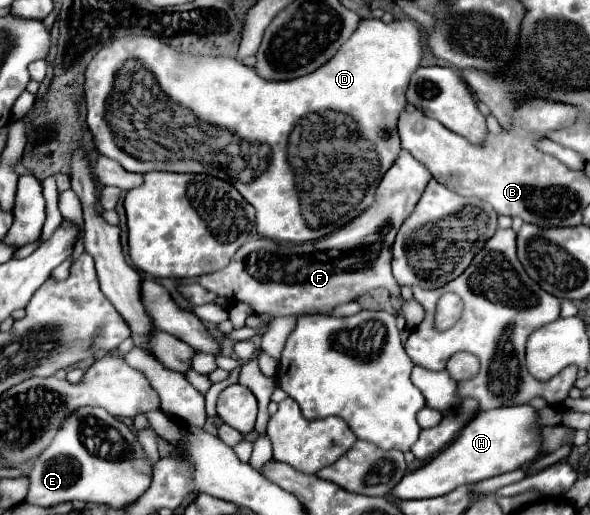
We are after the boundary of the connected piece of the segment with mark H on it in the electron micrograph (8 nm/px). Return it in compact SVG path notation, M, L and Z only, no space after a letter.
M512 405L478 413L446 449L442 449L422 467L406 473L404 479L390 491L390 495L396 499L440 497L460 485L478 483L510 469L518 469L538 455L540 439L538 435L532 435L532 427L536 425L536 411L530 405Z

